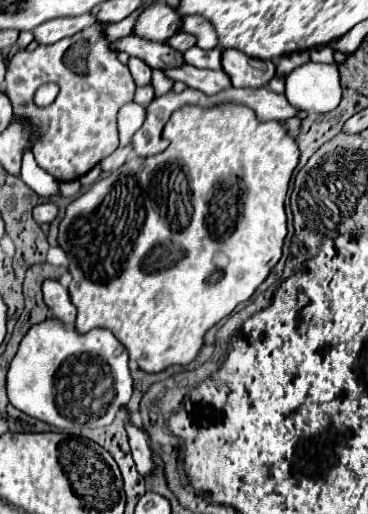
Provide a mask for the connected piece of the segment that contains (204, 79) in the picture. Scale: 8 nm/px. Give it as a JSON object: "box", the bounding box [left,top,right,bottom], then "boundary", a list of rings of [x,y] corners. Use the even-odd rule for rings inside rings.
{"box":[163,65,231,95],"boundary":[[[181,65],[181,67],[173,67],[173,69],[165,69],[163,73],[169,79],[181,81],[187,87],[197,89],[205,95],[215,95],[215,93],[231,87],[231,81],[225,71],[209,71],[209,69],[197,69],[191,65]]]}

